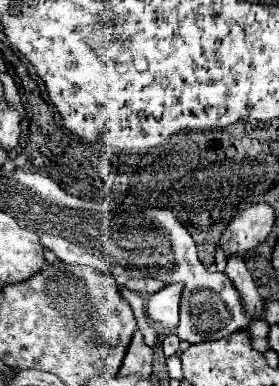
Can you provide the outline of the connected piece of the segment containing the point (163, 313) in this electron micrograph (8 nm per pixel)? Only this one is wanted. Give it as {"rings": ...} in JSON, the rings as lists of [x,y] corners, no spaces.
{"rings":[[[180,282],[166,284],[162,290],[158,290],[150,296],[146,314],[154,322],[158,322],[162,328],[176,328],[182,290],[184,290],[184,286],[180,286]]]}

